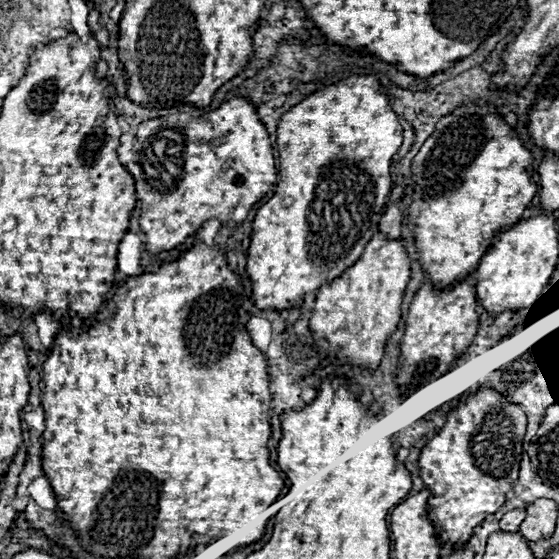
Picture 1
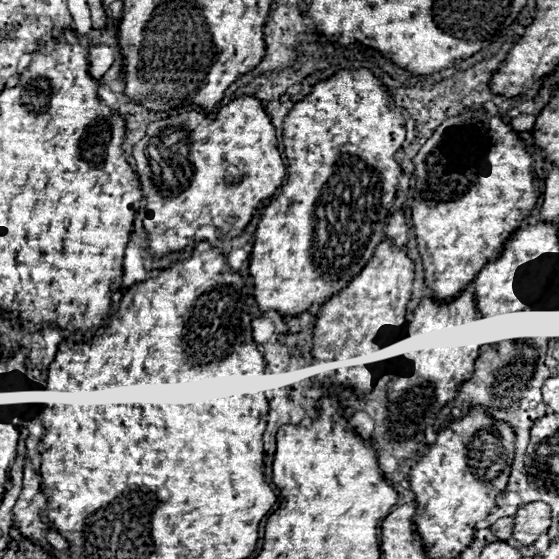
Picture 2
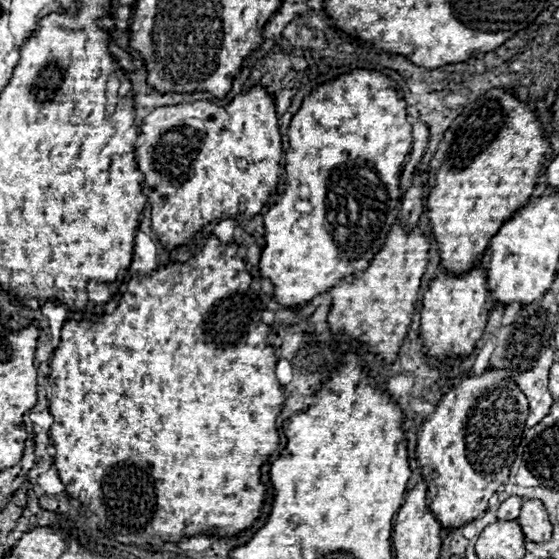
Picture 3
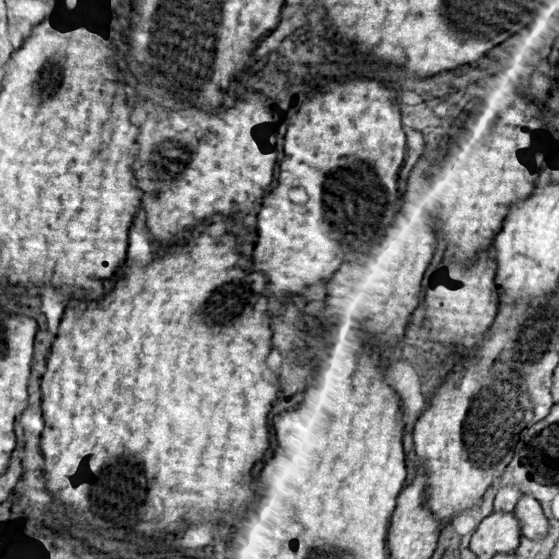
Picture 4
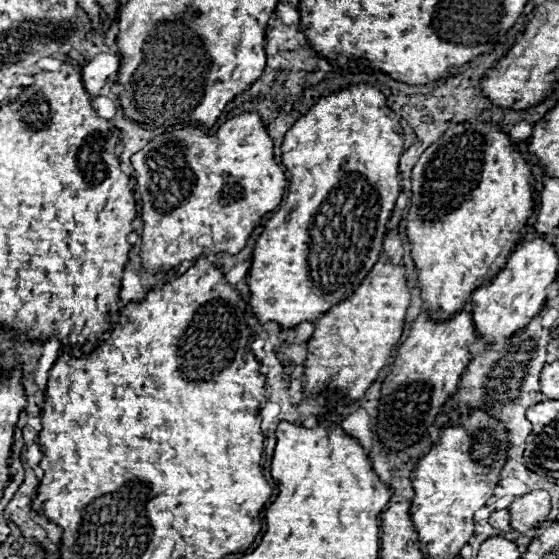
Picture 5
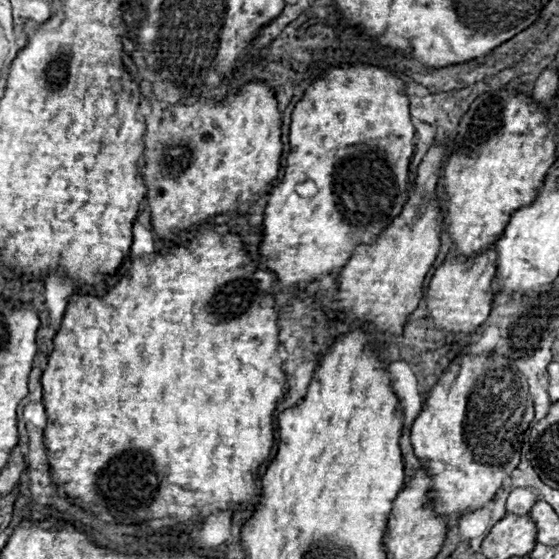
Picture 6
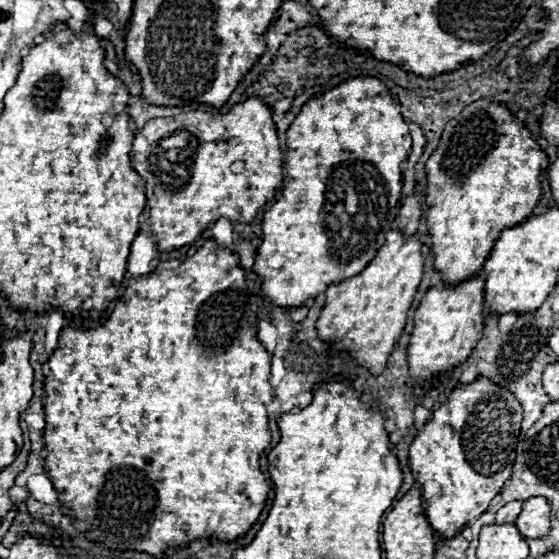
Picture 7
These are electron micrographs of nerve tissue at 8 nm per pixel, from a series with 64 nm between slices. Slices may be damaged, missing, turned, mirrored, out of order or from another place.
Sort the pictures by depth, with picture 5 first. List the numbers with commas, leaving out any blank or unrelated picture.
5, 2, 1, 7, 3, 4, 6

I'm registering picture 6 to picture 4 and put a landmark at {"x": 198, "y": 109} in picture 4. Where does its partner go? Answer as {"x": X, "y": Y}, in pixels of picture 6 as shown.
{"x": 202, "y": 103}

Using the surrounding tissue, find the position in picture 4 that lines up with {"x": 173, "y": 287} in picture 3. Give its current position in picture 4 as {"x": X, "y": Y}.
{"x": 166, "y": 281}

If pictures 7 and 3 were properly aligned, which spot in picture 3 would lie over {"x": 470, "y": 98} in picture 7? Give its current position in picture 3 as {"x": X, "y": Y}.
{"x": 478, "y": 92}

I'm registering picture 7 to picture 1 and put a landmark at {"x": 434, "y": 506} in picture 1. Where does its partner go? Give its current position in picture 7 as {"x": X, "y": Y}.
{"x": 425, "y": 507}

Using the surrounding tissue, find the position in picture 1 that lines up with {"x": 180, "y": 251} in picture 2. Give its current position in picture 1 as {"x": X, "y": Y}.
{"x": 175, "y": 255}

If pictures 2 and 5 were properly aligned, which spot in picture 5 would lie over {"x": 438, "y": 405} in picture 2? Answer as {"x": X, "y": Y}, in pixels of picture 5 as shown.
{"x": 437, "y": 397}

